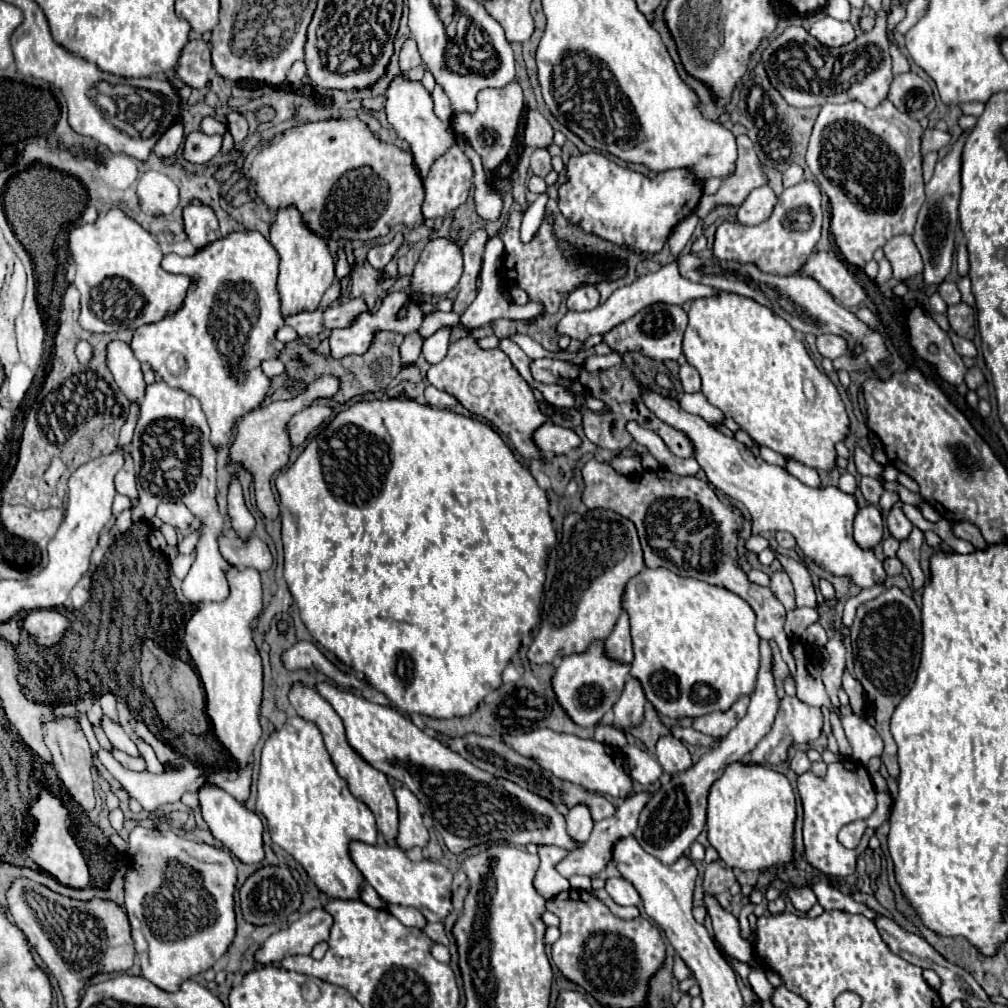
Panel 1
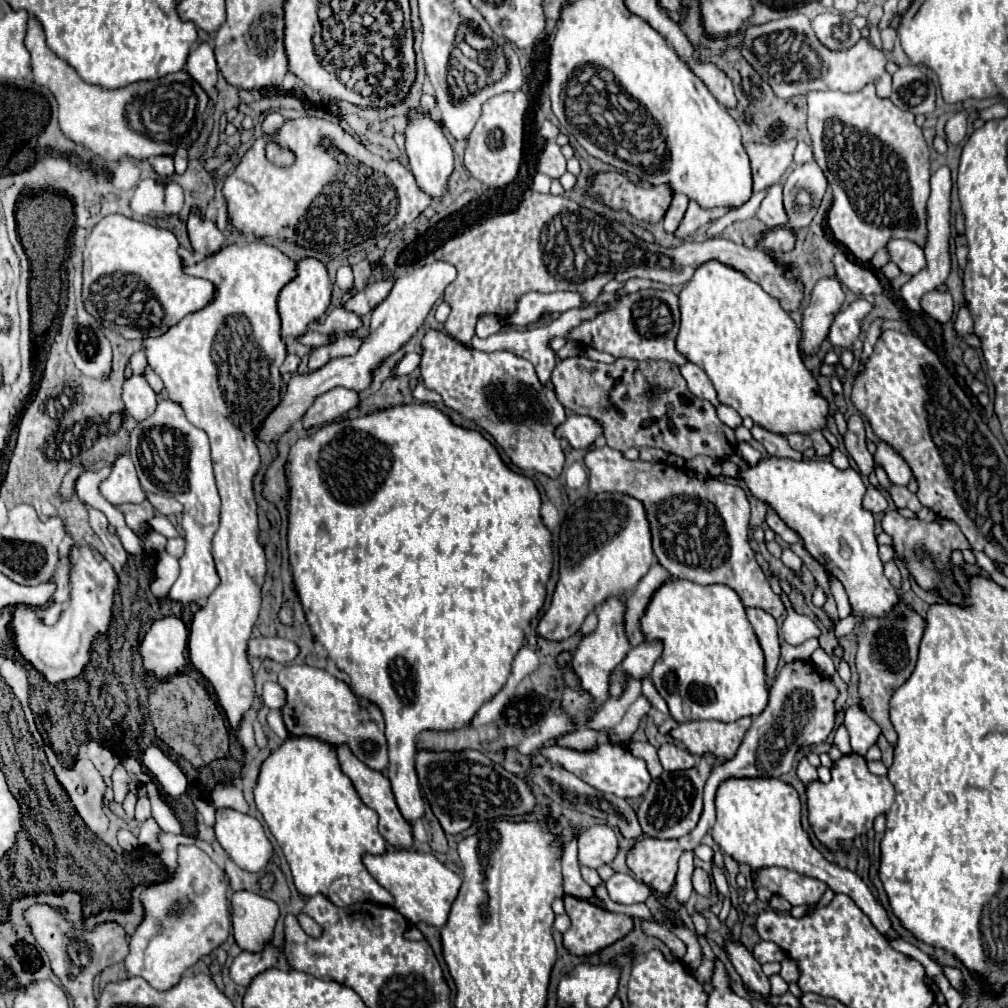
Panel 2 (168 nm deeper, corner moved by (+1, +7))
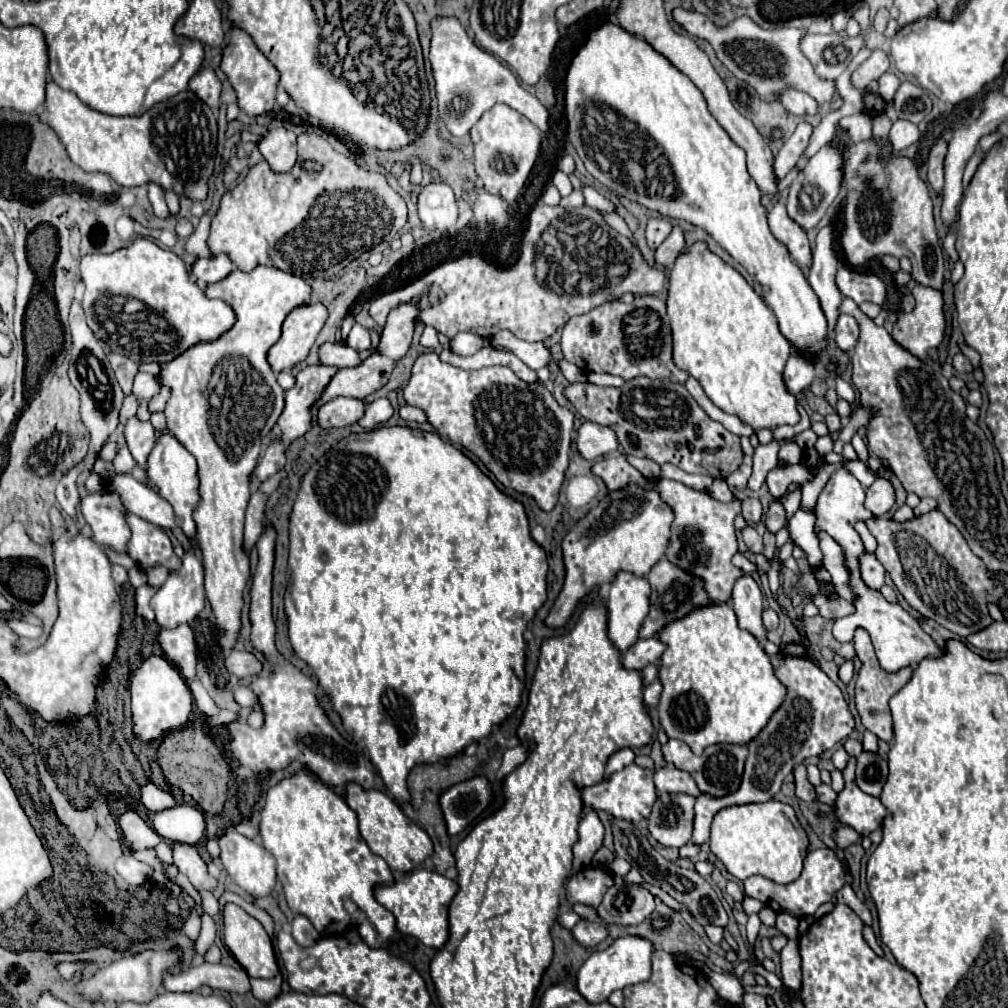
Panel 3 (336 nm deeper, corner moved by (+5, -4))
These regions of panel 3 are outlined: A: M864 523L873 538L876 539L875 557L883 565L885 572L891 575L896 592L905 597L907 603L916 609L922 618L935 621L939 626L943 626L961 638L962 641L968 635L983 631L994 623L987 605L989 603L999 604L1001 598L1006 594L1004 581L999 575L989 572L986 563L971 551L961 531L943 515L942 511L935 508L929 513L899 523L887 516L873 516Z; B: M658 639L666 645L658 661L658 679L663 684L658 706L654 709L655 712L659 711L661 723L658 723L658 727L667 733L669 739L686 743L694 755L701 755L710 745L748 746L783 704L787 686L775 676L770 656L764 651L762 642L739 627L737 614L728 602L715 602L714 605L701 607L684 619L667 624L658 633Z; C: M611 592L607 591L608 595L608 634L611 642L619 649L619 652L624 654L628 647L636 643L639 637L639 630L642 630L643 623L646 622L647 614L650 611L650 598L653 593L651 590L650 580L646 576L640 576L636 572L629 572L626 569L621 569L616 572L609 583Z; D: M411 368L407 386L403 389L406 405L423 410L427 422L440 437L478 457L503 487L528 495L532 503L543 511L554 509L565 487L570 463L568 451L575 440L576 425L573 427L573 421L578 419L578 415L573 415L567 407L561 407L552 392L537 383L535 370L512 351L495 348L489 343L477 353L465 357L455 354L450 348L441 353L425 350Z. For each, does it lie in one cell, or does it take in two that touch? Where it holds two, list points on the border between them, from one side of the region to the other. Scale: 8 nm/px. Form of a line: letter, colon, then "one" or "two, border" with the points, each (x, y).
A: one
B: one
C: one
D: two, border (438, 353), (442, 360), (459, 368), (503, 365), (525, 382), (536, 382)

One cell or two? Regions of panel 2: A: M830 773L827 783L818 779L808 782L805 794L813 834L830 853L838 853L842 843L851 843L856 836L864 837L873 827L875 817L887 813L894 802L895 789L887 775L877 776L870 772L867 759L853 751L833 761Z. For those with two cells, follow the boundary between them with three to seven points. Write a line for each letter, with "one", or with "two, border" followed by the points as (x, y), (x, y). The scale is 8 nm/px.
A: one

